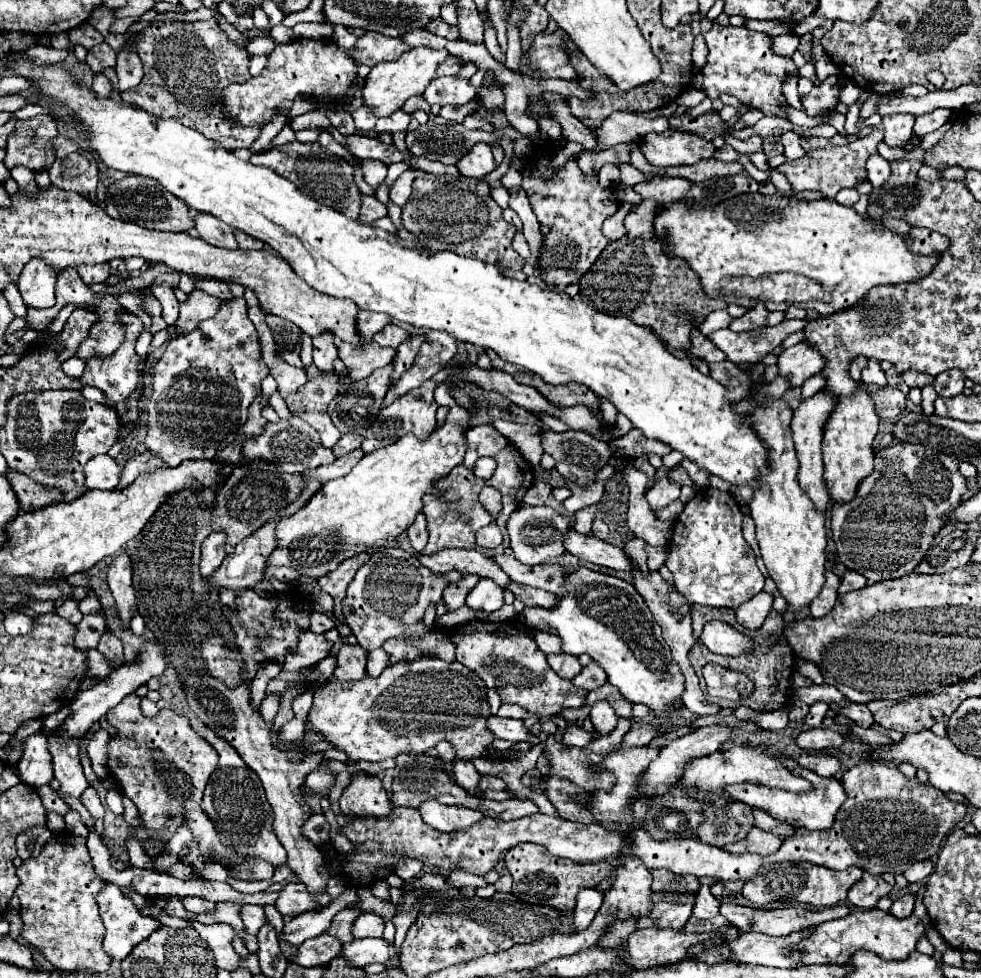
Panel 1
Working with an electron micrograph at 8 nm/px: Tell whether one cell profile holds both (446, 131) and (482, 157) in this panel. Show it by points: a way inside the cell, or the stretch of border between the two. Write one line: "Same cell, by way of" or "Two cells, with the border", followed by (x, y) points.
Two cells, with the border (456, 165), (475, 145), (486, 143), (491, 147)

